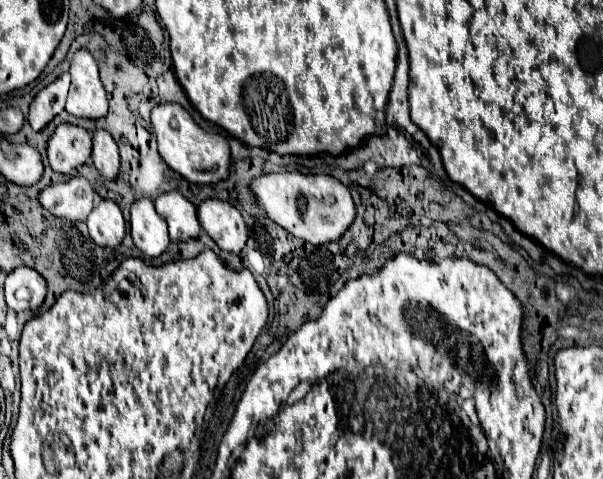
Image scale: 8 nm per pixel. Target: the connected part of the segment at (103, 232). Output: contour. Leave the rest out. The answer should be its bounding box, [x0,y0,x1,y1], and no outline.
[86,200,126,248]

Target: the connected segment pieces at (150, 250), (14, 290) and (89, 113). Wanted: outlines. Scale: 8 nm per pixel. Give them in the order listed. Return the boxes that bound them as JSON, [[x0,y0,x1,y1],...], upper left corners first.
[[130,198,168,258],[6,268,46,312],[66,50,108,120]]

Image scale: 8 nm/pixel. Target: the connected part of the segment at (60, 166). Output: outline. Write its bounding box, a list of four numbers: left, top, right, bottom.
[48,124,92,174]

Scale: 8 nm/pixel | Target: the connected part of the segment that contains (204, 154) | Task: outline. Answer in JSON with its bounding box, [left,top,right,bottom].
[152,104,230,184]

